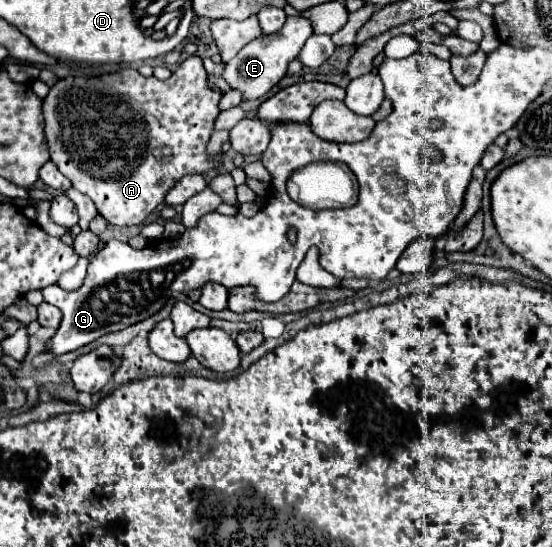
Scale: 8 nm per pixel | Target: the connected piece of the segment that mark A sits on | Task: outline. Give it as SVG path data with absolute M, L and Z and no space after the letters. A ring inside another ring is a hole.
M189 56L185 62L181 62L169 80L157 80L155 76L151 78L145 78L141 76L137 70L133 68L125 68L125 70L119 70L115 74L103 74L103 76L67 76L59 82L55 82L49 90L49 94L45 96L43 100L43 116L45 116L45 138L47 138L47 146L49 146L49 154L51 154L51 160L55 162L55 166L59 168L61 174L65 174L71 182L73 182L73 188L83 192L85 196L89 196L95 204L95 208L99 210L99 214L109 222L109 224L117 224L117 226L137 226L137 224L143 224L145 218L159 206L163 204L163 198L165 194L175 186L175 182L179 182L183 176L187 174L203 174L207 172L209 168L213 168L215 164L219 164L219 158L209 162L207 160L207 154L205 154L205 146L211 138L211 132L213 132L213 122L219 114L219 104L221 100L221 94L219 92L213 92L209 86L207 86L207 72L203 68L203 62L199 56Z

